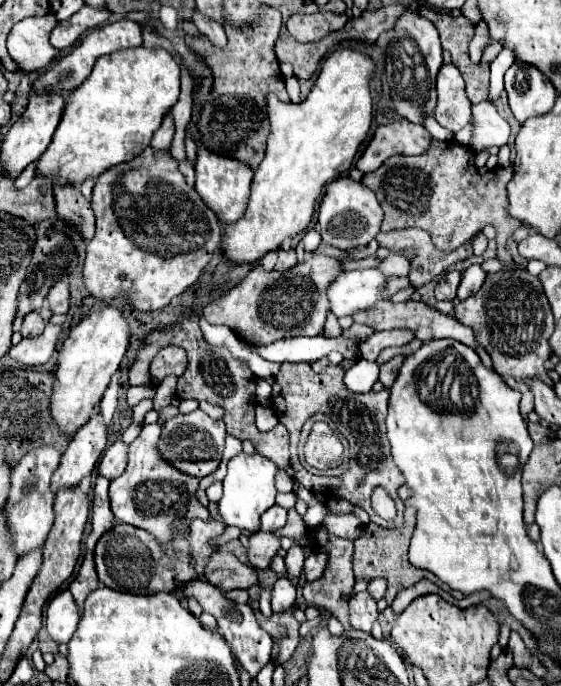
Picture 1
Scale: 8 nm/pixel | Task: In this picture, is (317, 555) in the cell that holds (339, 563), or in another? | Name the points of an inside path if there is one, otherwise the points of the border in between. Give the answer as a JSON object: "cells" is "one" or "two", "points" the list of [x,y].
{"cells":"two","points":[[306,581],[315,582],[316,580],[319,580],[324,576],[325,569],[327,569],[327,567],[329,566],[328,553],[324,549],[316,548]]}

